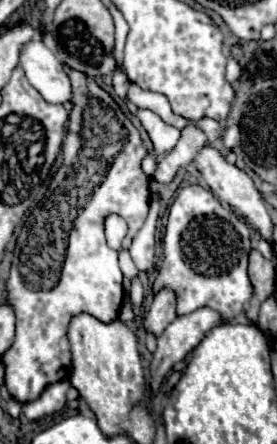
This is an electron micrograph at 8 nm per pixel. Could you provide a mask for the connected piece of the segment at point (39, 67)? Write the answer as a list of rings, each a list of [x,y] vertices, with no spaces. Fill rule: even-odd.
[[[40,38],[30,40],[20,50],[20,66],[28,82],[42,94],[46,102],[64,104],[72,100],[70,80],[62,70],[62,62],[44,46]]]

